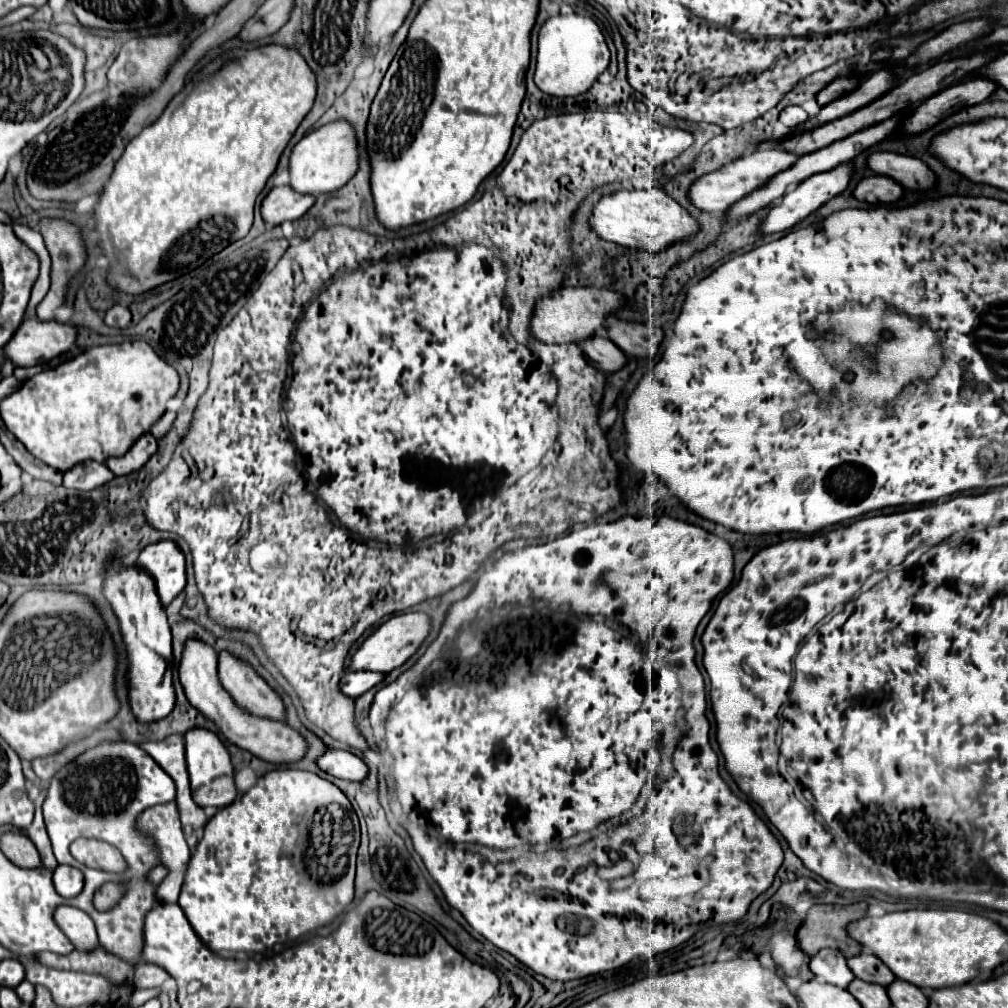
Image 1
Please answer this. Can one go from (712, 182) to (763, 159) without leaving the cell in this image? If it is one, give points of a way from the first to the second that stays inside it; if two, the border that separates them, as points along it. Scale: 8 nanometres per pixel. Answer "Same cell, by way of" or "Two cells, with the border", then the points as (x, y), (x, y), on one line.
Same cell, by way of (738, 171)

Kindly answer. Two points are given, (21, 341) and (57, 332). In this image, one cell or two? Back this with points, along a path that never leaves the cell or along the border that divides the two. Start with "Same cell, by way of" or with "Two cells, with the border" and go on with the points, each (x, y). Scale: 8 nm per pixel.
Same cell, by way of (46, 332)

